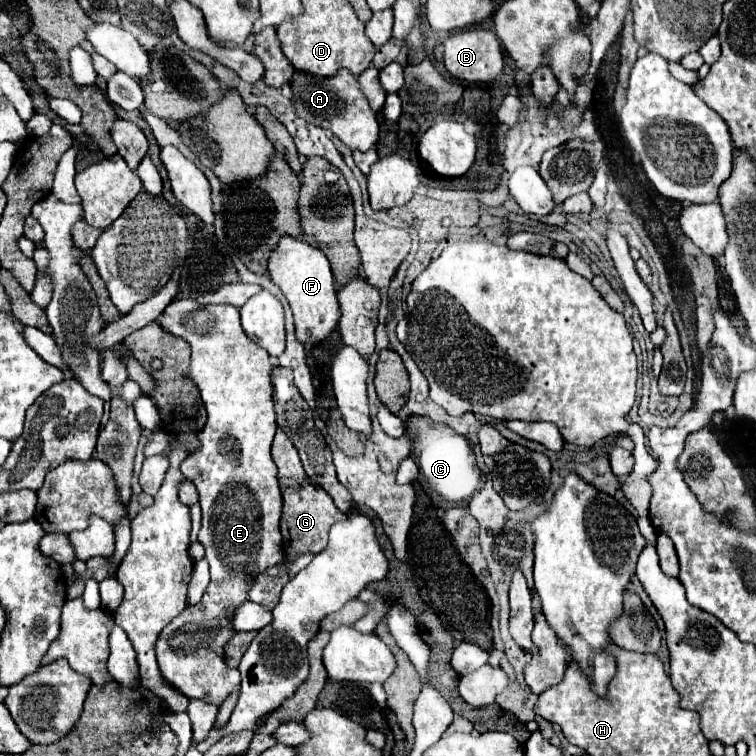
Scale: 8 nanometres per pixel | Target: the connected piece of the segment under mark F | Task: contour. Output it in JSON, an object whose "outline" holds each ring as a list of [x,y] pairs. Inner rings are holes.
{"outline":[[[292,236],[280,238],[278,248],[268,260],[268,272],[272,282],[286,296],[296,324],[296,340],[300,344],[320,344],[326,340],[340,320],[338,298],[336,298],[336,280],[330,270],[328,258],[310,244],[294,240]]]}

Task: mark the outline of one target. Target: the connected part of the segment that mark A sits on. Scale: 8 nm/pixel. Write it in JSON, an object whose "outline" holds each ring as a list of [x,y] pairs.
{"outline":[[[340,70],[332,78],[316,78],[310,74],[296,72],[290,86],[294,92],[294,108],[298,116],[302,116],[306,122],[332,130],[332,134],[338,136],[350,150],[366,152],[376,146],[378,140],[376,114],[370,110],[368,100],[364,98],[358,86],[358,80],[348,70]]]}

